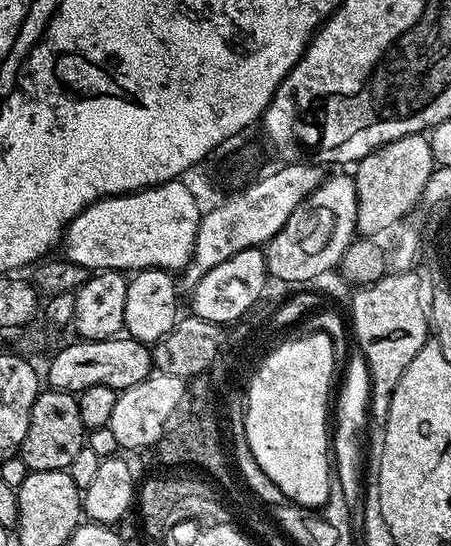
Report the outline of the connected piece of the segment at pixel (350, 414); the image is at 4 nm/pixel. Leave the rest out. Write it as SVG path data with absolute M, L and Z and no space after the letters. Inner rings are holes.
M353 353L348 359L348 364L343 364L342 375L344 380L339 380L338 390L334 395L334 430L330 435L330 451L334 456L334 471L338 476L338 481L342 485L342 493L346 497L346 505L352 512L353 524L360 525L364 515L360 510L364 507L364 483L360 480L360 454L364 451L364 434L370 431L370 416L368 413L368 402L370 401L370 373L364 360L364 356Z

